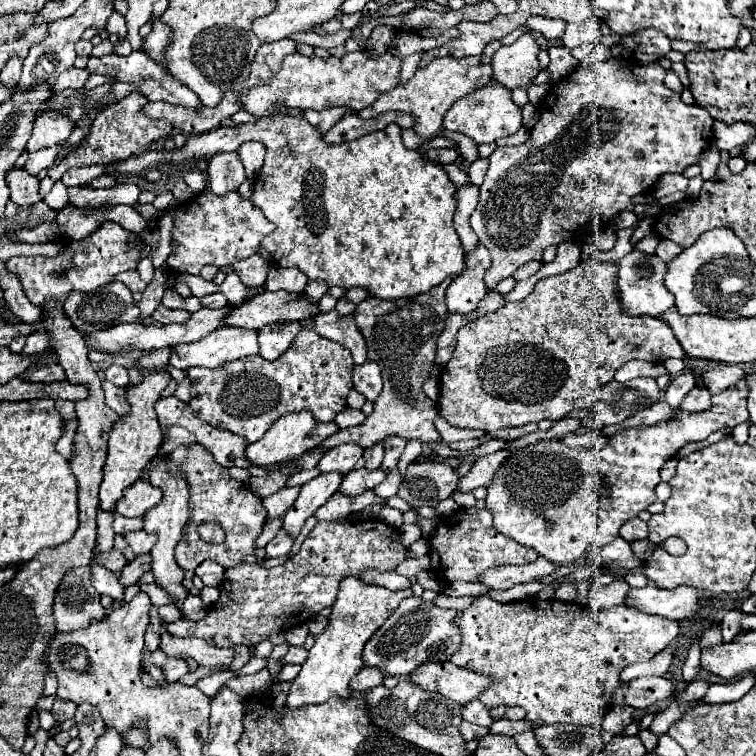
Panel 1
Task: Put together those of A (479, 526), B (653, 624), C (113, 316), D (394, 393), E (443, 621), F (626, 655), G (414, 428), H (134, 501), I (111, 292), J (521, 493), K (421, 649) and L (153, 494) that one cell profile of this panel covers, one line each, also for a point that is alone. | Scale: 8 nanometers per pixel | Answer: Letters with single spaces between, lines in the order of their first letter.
A
B F
C I
D G
E K
H L
J

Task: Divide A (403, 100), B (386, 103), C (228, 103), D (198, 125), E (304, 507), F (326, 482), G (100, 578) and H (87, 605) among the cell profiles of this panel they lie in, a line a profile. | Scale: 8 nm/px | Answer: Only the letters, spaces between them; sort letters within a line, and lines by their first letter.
A B
C D
E F
G
H

